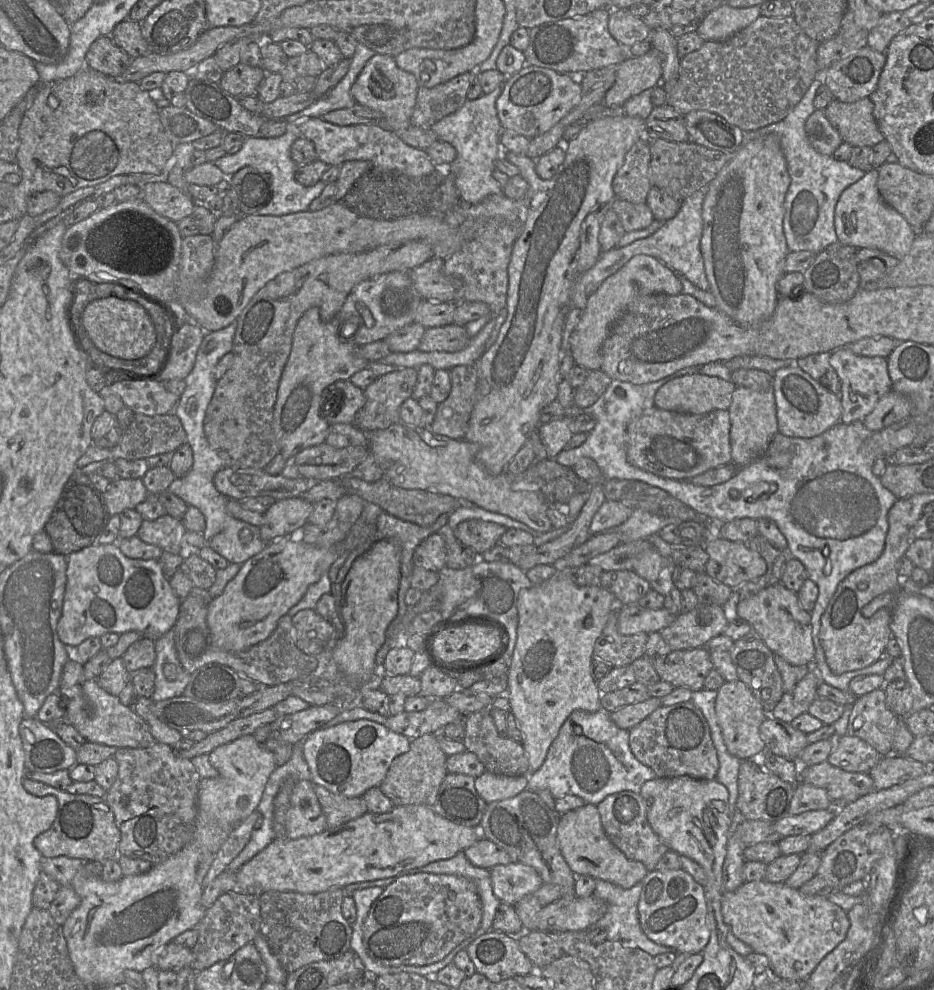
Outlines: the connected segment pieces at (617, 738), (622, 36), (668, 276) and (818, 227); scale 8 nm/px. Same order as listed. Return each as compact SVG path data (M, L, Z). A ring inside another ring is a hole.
M601 707L596 712L573 711L561 726L558 736L552 742L542 766L528 774L529 791L549 790L555 799L566 795L576 795L587 804L598 805L608 795L632 791L640 794L644 782L658 776L650 767L642 764L632 753L629 738L630 731L619 728L611 719L610 712Z
M614 9L610 13L609 32L622 45L631 47L635 43L649 40L650 28L643 18L633 16L626 9Z
M649 255L632 257L616 273L609 276L588 298L586 308L570 336L570 351L576 365L588 371L598 370L602 365L602 345L612 325L626 311L637 294L678 295L682 293L682 284L673 270L659 259Z
M819 70L801 101L780 122L756 130L743 131L742 146L770 134L775 134L781 144L791 178L785 196L783 231L789 252L811 251L818 253L829 245L838 242L835 232L835 206L841 193L865 175L865 171L850 165L847 161L838 161L833 156L817 152L810 144L805 123L816 110L814 98L817 89L824 84L824 72Z

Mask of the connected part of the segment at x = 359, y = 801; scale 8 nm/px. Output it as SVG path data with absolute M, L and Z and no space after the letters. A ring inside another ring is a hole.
M314 784L317 799L326 817L328 828L338 827L368 812L362 797L345 797Z

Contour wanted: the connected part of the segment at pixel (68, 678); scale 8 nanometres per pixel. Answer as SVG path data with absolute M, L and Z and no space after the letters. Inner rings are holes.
M69 659L62 671L59 692L66 697L67 706L65 721L70 723L87 742L103 744L115 748L147 748L157 741L150 732L148 724L137 713L128 706L121 703L119 697L113 696L105 691L97 680L89 680L84 675L84 666Z

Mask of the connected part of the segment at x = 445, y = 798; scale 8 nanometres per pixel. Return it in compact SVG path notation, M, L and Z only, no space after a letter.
M448 773L437 794L434 811L444 818L468 827L477 827L487 803L475 788L475 778Z

